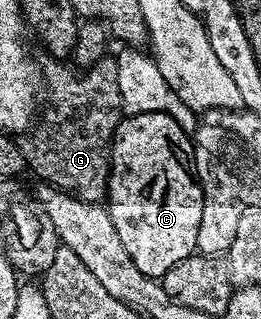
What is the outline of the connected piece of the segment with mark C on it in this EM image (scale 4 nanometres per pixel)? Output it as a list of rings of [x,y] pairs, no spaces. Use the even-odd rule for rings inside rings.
[[[143,112],[138,115],[125,115],[121,124],[117,126],[117,132],[113,134],[113,150],[109,164],[109,190],[107,192],[109,215],[113,219],[119,238],[123,240],[123,245],[127,245],[127,253],[131,253],[131,261],[137,266],[139,273],[147,273],[155,280],[160,280],[167,273],[167,269],[179,265],[179,261],[183,261],[187,256],[197,251],[199,221],[203,221],[203,189],[200,179],[191,170],[192,157],[193,141],[190,132],[185,131],[179,125],[179,121],[167,112]]]

